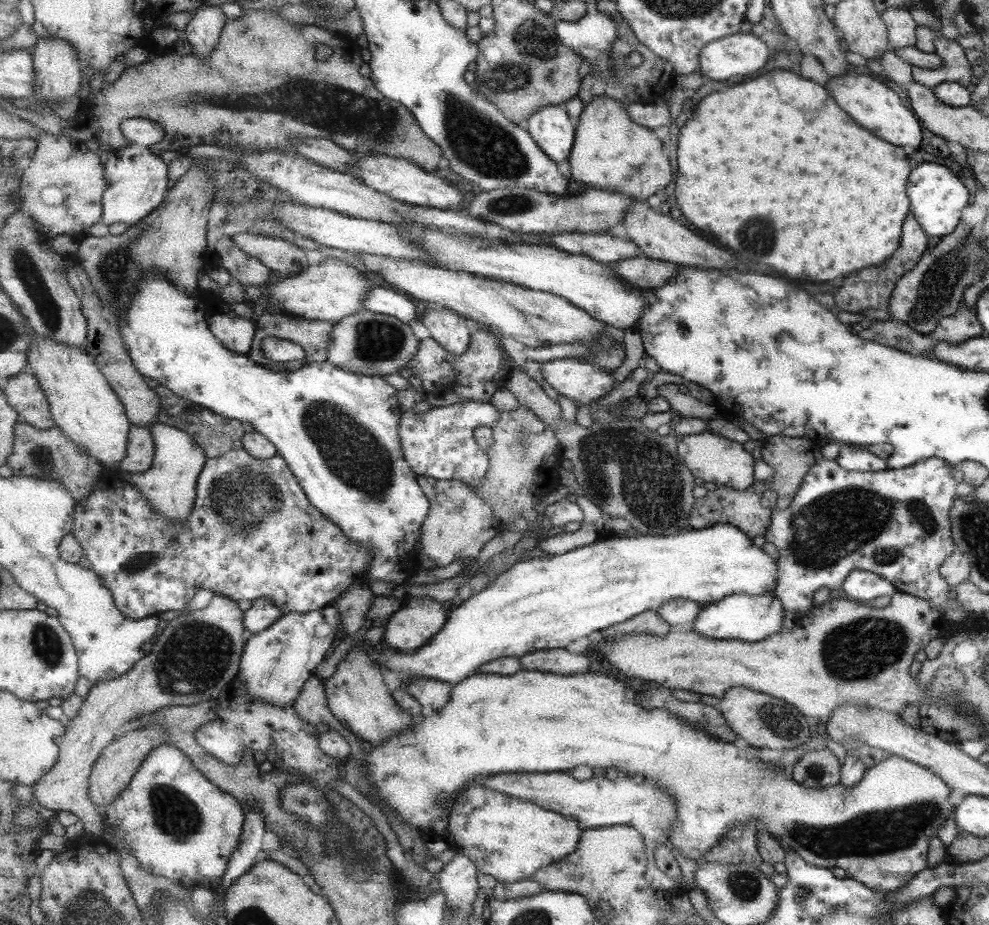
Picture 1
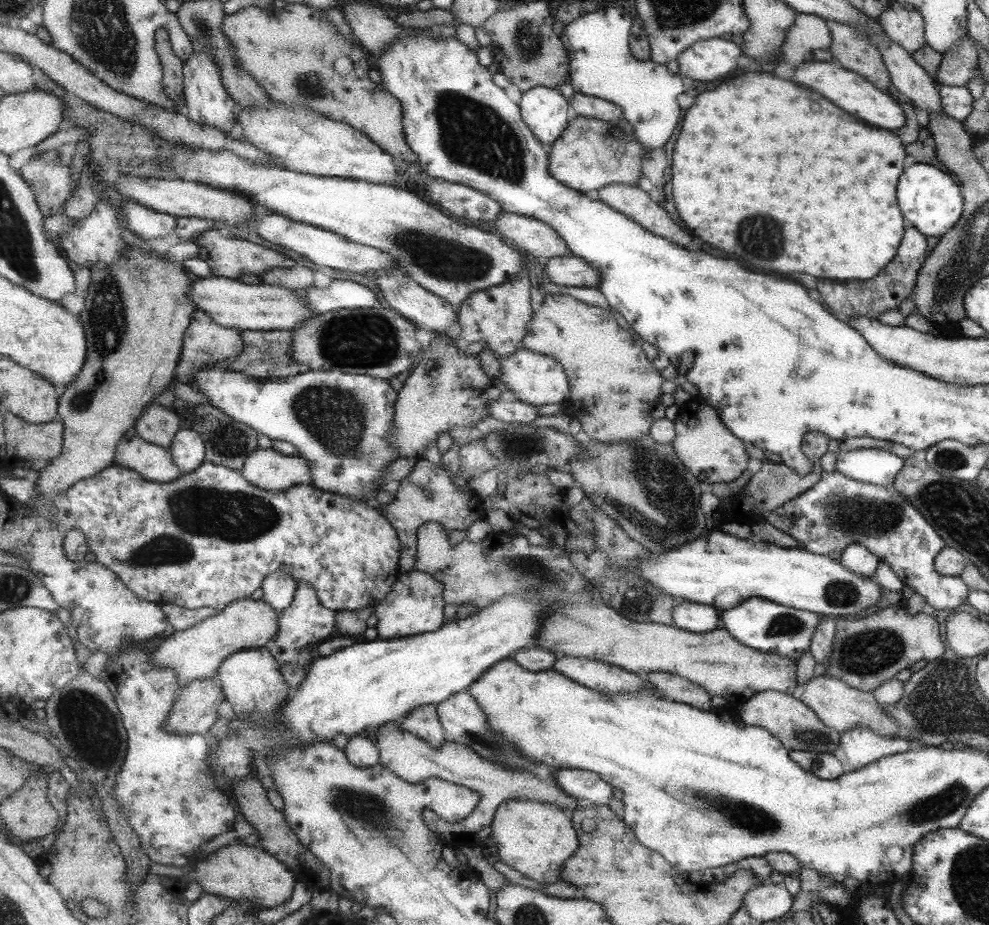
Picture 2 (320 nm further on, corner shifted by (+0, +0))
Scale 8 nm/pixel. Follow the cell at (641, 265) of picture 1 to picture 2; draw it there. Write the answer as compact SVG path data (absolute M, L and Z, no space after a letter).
M573 254L544 261L543 271L550 282L559 286L597 287L601 281L596 268Z

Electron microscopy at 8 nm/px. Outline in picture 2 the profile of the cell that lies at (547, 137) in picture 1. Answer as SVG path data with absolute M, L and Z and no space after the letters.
M538 87L523 94L519 107L538 140L552 146L570 124L569 103L557 88Z

